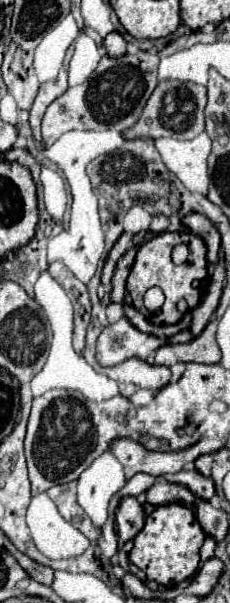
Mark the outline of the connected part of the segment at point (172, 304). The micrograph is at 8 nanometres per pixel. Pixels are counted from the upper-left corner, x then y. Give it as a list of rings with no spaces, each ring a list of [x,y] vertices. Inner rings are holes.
[[[161,232],[153,238],[149,238],[137,252],[135,256],[135,262],[133,262],[133,268],[131,268],[131,274],[127,278],[127,290],[133,298],[133,306],[145,314],[145,318],[153,324],[177,324],[185,312],[193,310],[201,296],[199,296],[199,290],[193,288],[193,282],[195,280],[205,280],[207,278],[207,248],[205,248],[205,242],[195,236],[195,234],[181,234],[181,232]],[[177,244],[187,244],[189,246],[189,258],[185,264],[181,266],[175,266],[171,262],[171,250],[173,246]],[[151,286],[159,286],[165,294],[165,304],[159,312],[149,312],[145,306],[143,306],[143,296],[145,292],[151,288]],[[185,302],[187,308],[185,312],[179,308],[179,304]]]

